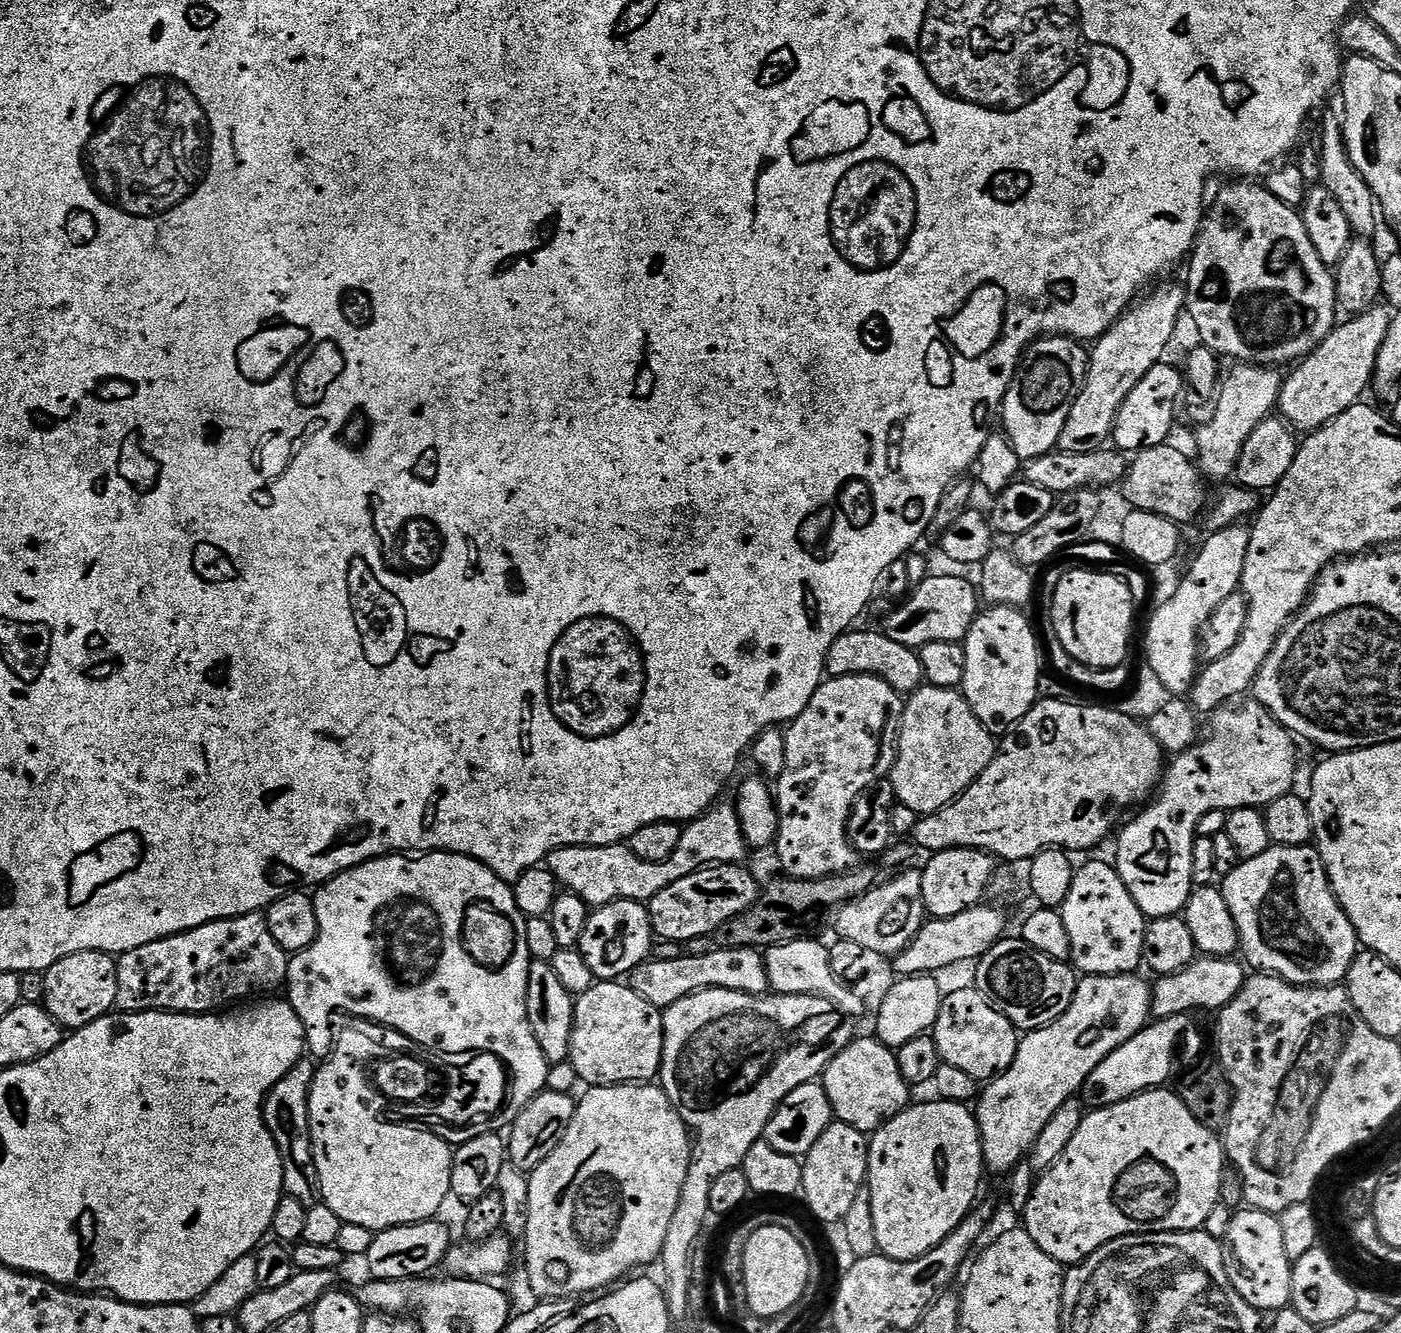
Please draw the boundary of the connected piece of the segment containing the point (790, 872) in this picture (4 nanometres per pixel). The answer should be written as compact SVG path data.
M833 676L821 683L806 710L787 725L784 765L774 780L778 817L774 853L785 877L817 880L857 867L858 853L848 841L850 810L866 786L885 779L896 765L896 746L900 742L900 719L904 716L905 703L905 697L896 692L890 682L877 676Z

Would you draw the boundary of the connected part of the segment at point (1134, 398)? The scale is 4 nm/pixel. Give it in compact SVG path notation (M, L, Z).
M1168 362L1156 364L1154 370L1150 370L1150 374L1130 390L1126 402L1122 402L1122 410L1118 410L1116 425L1112 428L1111 443L1124 454L1135 454L1144 448L1165 443L1172 432L1172 411L1176 408L1176 399L1180 392L1182 396L1185 388L1179 367L1171 368Z

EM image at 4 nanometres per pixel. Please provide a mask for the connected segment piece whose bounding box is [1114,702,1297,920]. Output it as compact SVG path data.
M1249 702L1245 708L1232 707L1236 706L1222 706L1207 717L1208 724L1206 720L1206 727L1196 743L1179 753L1173 764L1171 761L1167 765L1154 799L1140 810L1145 812L1137 811L1131 817L1133 820L1119 829L1120 841L1116 844L1114 867L1145 917L1157 920L1178 916L1187 906L1194 891L1192 851L1197 837L1196 827L1202 817L1211 812L1228 812L1235 807L1263 809L1274 802L1274 798L1282 798L1293 791L1297 741L1292 733L1283 728L1261 704Z

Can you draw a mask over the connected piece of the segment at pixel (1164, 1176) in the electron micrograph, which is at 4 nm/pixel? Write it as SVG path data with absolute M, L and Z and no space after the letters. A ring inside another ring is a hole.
M1168 1091L1140 1092L1109 1108L1089 1111L1084 1117L1082 1126L1078 1126L1078 1130L1074 1133L1070 1146L1066 1146L1066 1150L1062 1150L1062 1158L1058 1158L1058 1162L1054 1162L1052 1169L1043 1173L1035 1181L1028 1205L1022 1213L1022 1219L1024 1219L1022 1227L1030 1234L1030 1238L1034 1238L1034 1242L1038 1242L1038 1246L1043 1252L1050 1254L1050 1258L1054 1258L1062 1265L1071 1266L1082 1263L1087 1256L1094 1254L1094 1250L1098 1250L1102 1246L1106 1246L1106 1242L1118 1238L1126 1238L1134 1234L1150 1234L1151 1232L1194 1232L1203 1229L1206 1218L1210 1218L1210 1210L1214 1210L1214 1206L1221 1203L1222 1200L1220 1183L1224 1180L1226 1153L1221 1137L1213 1129L1202 1126L1202 1122L1198 1122L1198 1118L1194 1118L1194 1114L1190 1114L1190 1110L1182 1103L1175 1091Z

